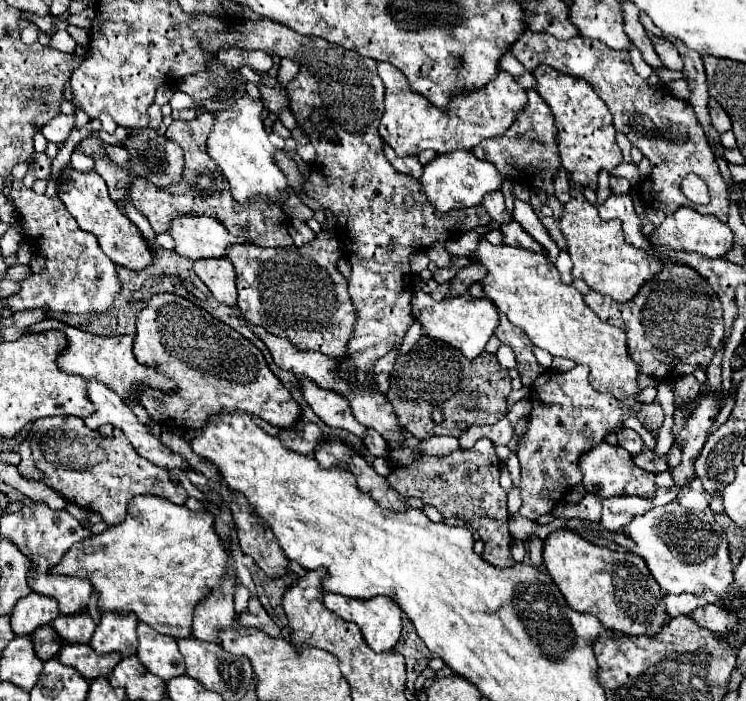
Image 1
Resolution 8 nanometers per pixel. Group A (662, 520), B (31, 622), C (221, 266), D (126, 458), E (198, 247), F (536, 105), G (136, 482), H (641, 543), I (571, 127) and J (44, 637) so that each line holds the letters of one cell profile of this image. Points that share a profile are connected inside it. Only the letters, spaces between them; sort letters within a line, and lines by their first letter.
A H
B
C
D G
E
F
I
J

